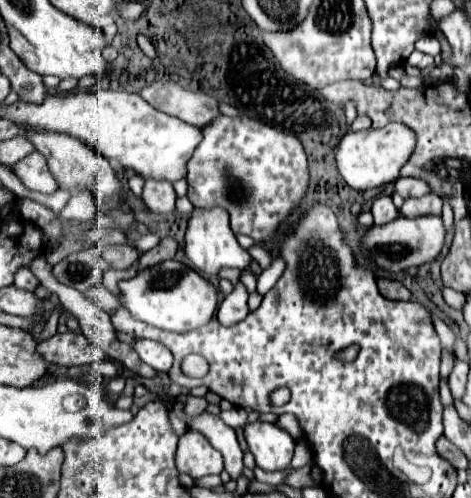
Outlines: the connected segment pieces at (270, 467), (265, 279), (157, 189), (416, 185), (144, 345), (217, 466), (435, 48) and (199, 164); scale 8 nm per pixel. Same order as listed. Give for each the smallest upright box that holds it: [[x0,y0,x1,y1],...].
[[245,421,295,471],[257,257,286,296],[143,181,175,213],[395,177,431,197],[133,339,173,373],[175,429,223,481],[415,35,439,57],[187,115,309,241]]

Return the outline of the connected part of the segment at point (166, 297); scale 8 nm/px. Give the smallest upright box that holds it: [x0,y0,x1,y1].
[119,259,217,333]

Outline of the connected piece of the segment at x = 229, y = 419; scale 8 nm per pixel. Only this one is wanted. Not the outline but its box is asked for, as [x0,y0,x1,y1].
[219,407,247,427]

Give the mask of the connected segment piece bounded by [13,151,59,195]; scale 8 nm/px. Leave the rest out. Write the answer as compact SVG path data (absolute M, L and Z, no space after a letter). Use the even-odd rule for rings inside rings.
M33 151L25 159L17 161L13 165L13 171L29 191L39 191L39 193L51 195L59 189L59 185L55 183L53 175L47 167L47 159L43 159L43 155L39 151Z

